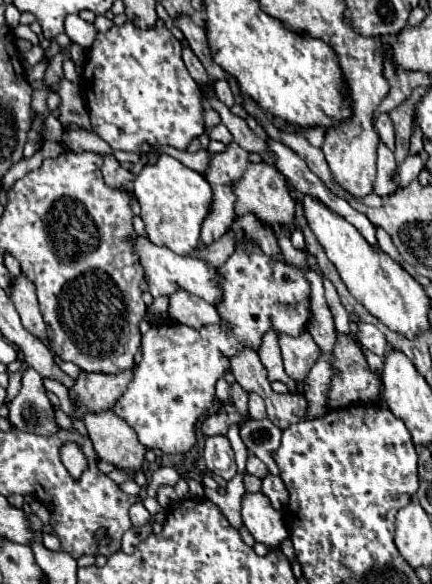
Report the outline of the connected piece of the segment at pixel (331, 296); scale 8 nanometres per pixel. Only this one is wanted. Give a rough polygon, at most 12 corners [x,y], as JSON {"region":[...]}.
{"region":[[323,277],[325,297],[335,327],[349,333],[349,315],[341,305],[333,283]]}

